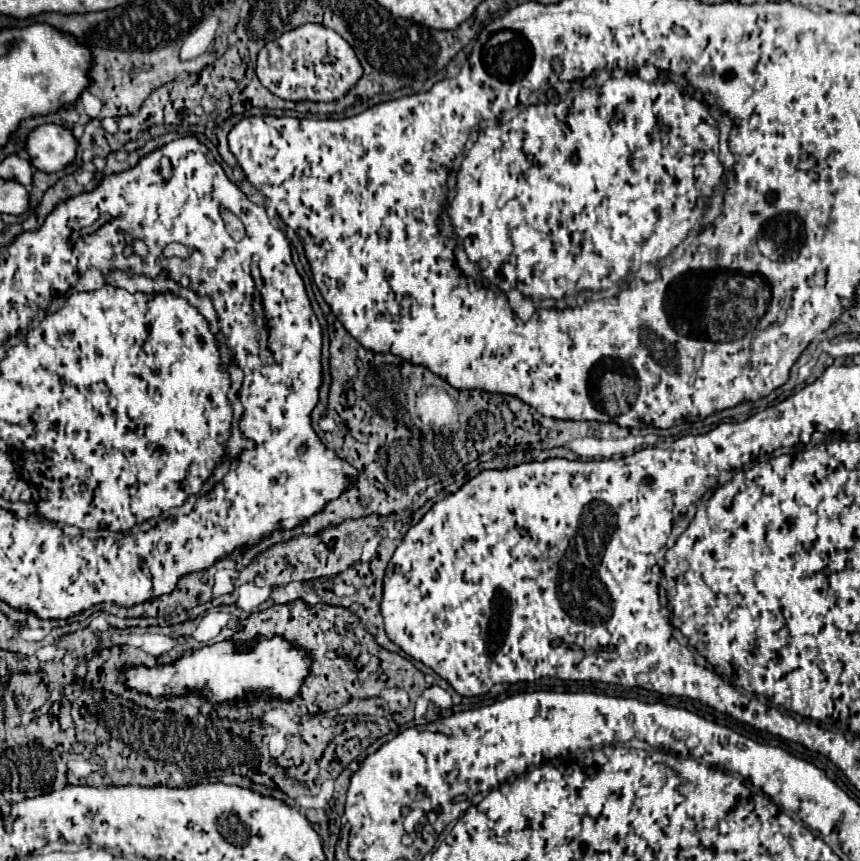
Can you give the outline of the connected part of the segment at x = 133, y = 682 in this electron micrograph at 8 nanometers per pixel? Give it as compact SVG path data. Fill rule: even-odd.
M260 637L258 645L248 653L240 653L232 641L224 641L194 651L188 657L176 659L170 665L154 669L148 667L130 669L126 671L126 685L142 693L150 693L154 697L162 695L174 697L184 695L186 689L196 689L214 703L222 703L226 699L238 699L242 695L254 697L254 693L260 693L262 689L270 689L270 693L280 699L290 699L294 693L298 693L304 677L308 675L308 667L310 667L308 657L282 637L272 639Z

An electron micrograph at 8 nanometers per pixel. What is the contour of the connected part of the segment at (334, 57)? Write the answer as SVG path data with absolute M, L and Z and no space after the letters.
M306 23L282 33L260 49L256 75L266 89L286 101L336 101L356 85L362 69L354 49L336 31L318 23Z

